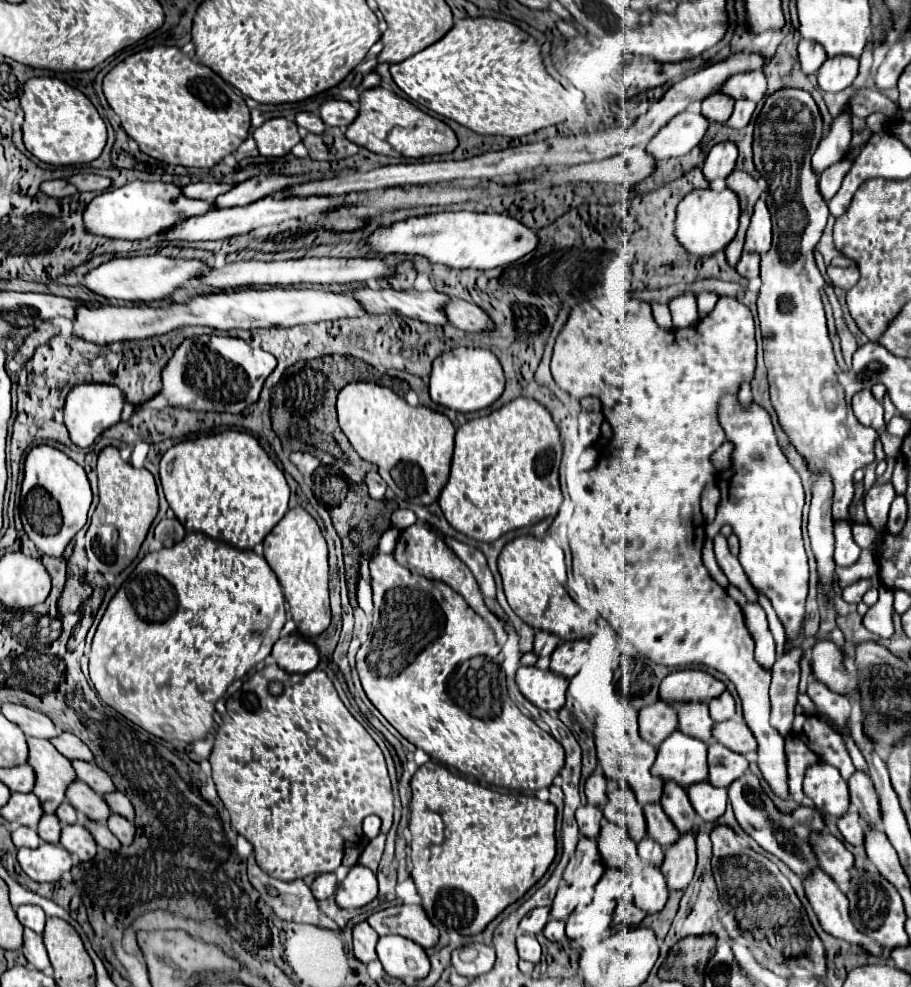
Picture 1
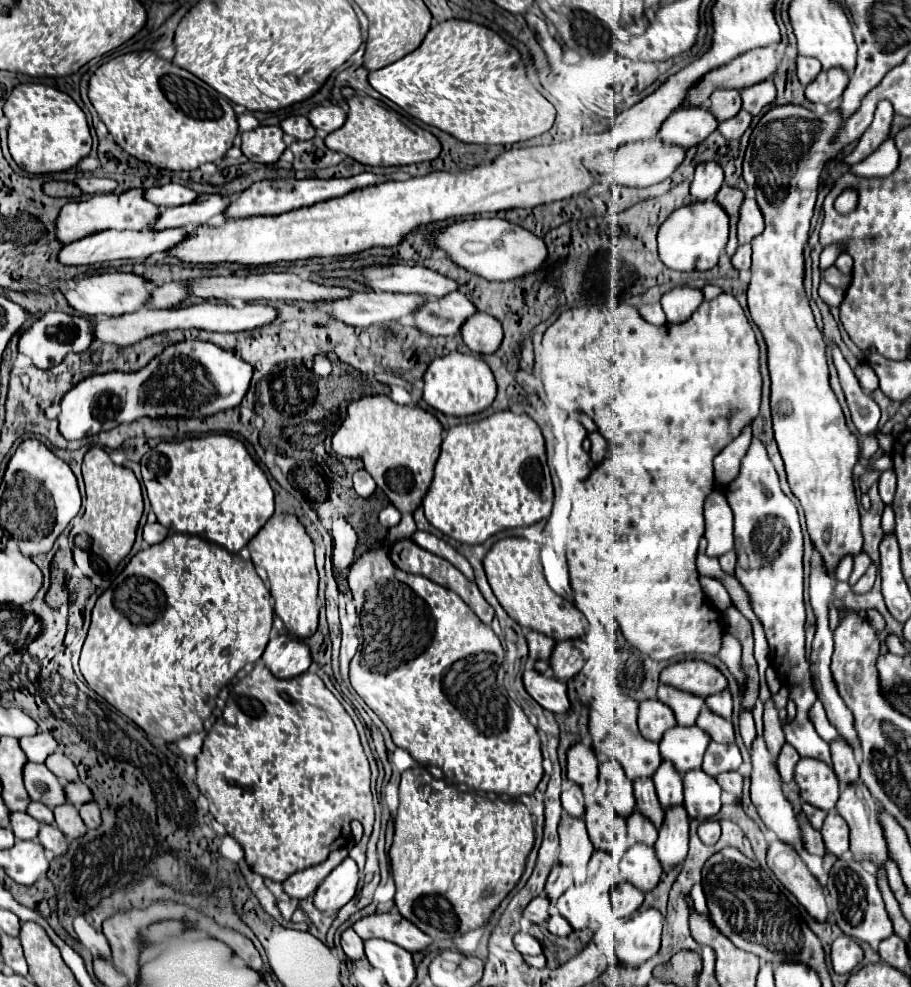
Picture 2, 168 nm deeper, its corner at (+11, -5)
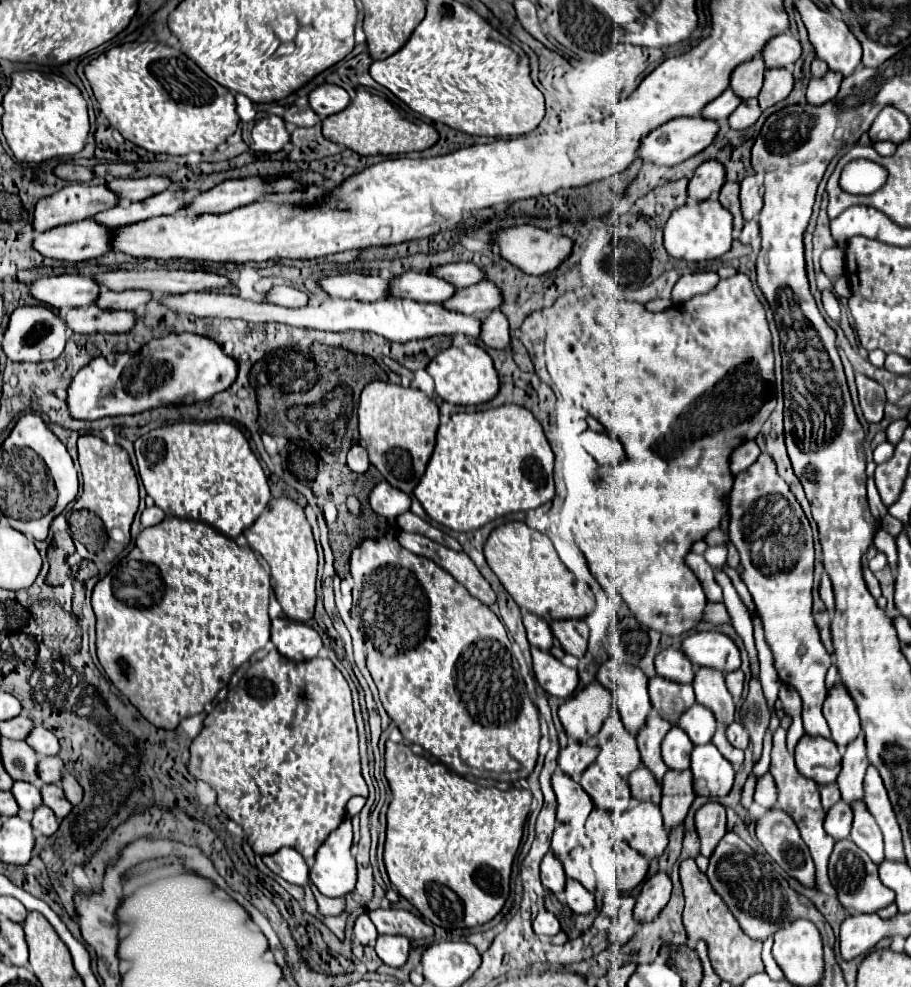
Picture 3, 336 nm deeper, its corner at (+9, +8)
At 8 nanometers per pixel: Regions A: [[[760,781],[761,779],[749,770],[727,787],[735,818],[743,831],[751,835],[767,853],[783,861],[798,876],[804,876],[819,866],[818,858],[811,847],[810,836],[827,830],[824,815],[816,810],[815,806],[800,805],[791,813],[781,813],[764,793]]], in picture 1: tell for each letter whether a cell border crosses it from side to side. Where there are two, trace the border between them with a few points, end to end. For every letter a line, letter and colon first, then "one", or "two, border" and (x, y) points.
A: one

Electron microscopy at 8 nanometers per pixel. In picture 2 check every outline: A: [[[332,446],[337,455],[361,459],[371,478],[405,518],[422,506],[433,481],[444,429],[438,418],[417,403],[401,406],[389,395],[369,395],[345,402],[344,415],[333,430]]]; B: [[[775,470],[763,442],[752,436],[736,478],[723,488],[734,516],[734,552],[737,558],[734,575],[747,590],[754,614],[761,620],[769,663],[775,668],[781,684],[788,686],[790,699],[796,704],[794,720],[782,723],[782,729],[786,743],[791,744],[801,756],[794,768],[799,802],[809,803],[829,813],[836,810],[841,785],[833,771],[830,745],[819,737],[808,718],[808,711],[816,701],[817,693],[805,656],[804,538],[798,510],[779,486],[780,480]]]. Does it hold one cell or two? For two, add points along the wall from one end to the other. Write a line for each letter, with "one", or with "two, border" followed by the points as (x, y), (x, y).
A: one
B: two, border (801, 758), (812, 757), (831, 766)

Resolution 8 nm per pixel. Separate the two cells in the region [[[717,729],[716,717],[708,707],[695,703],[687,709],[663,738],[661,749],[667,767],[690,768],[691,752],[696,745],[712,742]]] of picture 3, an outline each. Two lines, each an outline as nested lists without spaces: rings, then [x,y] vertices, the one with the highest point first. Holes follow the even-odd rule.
[[[695,703],[687,709],[678,721],[679,727],[686,731],[695,745],[712,742],[717,729],[716,717],[708,707]]]
[[[672,724],[661,745],[663,762],[667,767],[678,770],[690,768],[691,752],[694,747],[696,745],[689,739],[686,731],[678,724]]]

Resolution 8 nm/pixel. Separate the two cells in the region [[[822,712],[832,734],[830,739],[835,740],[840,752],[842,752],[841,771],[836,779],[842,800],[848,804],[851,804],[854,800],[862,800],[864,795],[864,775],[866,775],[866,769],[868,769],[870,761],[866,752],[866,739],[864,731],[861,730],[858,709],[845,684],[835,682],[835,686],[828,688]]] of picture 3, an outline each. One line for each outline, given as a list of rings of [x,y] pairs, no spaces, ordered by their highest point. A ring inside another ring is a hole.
[[[835,682],[835,686],[828,688],[822,712],[832,734],[830,739],[835,740],[840,752],[843,752],[847,744],[862,731],[855,700],[845,684]]]
[[[860,731],[859,735],[856,735],[855,739],[847,744],[842,752],[842,766],[839,775],[837,775],[837,786],[839,787],[842,800],[851,804],[854,800],[862,800],[864,795],[864,775],[866,775],[866,769],[870,761],[866,752],[866,739],[864,731]]]

